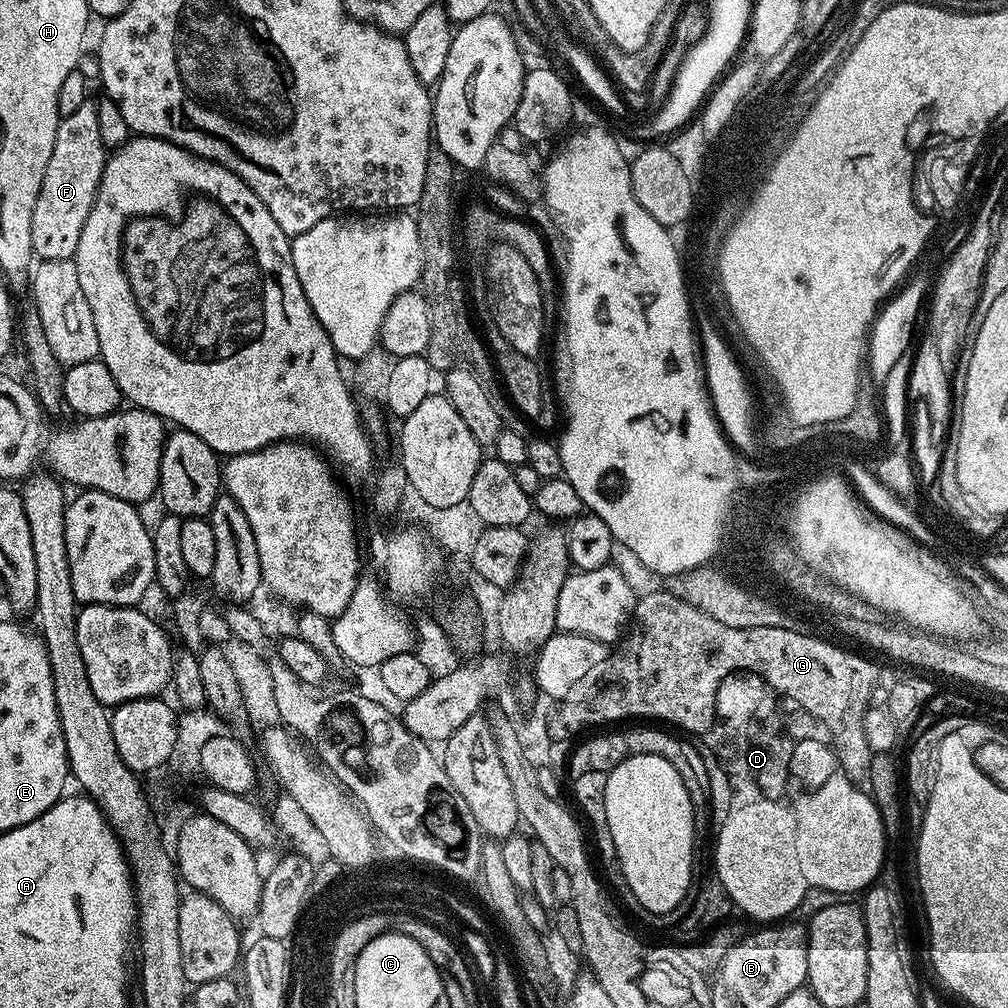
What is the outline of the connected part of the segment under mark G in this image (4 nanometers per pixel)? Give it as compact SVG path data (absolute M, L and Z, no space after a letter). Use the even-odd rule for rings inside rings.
M667 590L646 593L637 599L632 627L636 629L632 648L640 652L640 664L636 664L636 660L624 660L624 688L628 688L628 692L624 692L620 708L616 708L616 704L604 704L604 716L608 716L608 712L612 712L612 716L616 716L616 712L631 712L634 718L653 716L652 720L656 722L667 717L672 726L679 727L679 731L684 734L689 729L705 728L713 714L712 707L718 703L716 691L725 683L726 674L747 666L755 670L757 677L764 676L763 683L769 689L784 689L803 701L820 719L827 720L829 728L835 733L836 746L840 749L844 768L848 769L854 787L863 790L870 788L870 764L874 754L864 741L862 718L870 706L871 700L868 699L876 688L876 668L867 660L867 655L859 651L847 652L828 640L807 636L804 630L774 629L772 626L757 626L753 629L724 626Z

